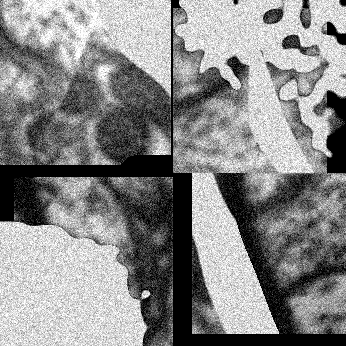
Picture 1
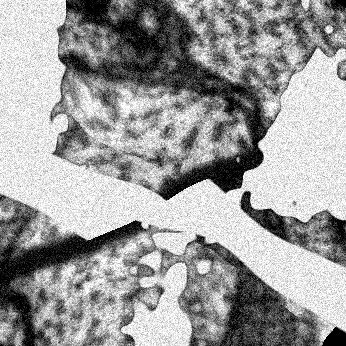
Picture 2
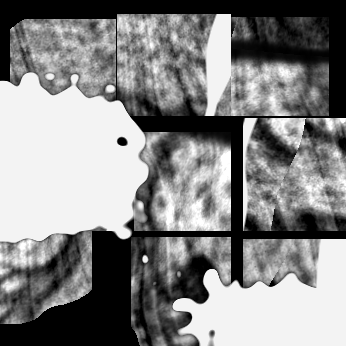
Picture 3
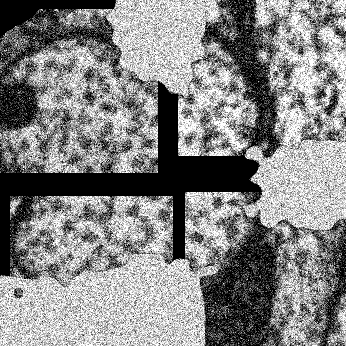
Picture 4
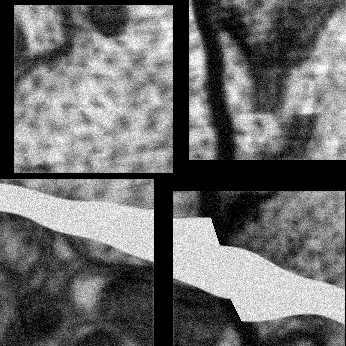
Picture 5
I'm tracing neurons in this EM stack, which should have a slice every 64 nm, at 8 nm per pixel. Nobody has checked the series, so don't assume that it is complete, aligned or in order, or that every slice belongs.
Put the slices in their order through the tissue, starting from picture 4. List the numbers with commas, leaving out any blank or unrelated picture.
4, 5, 3, 2, 1

